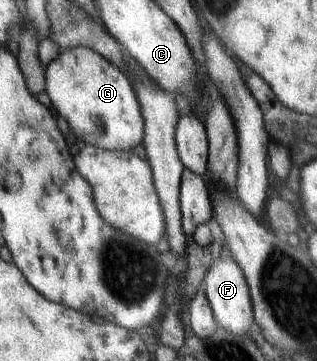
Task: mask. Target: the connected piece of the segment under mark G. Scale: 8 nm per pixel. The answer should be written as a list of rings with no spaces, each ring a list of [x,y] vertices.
[[[77,46],[60,50],[57,57],[46,67],[46,93],[53,99],[53,109],[69,124],[73,137],[81,137],[86,145],[104,150],[131,152],[144,139],[144,114],[132,80],[124,70],[109,62],[96,50]]]

